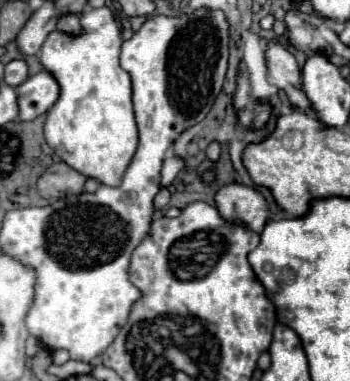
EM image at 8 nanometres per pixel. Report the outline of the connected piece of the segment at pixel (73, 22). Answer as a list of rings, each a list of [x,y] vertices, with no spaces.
[[[63,17],[55,29],[63,29],[63,33],[79,33],[79,17]]]

